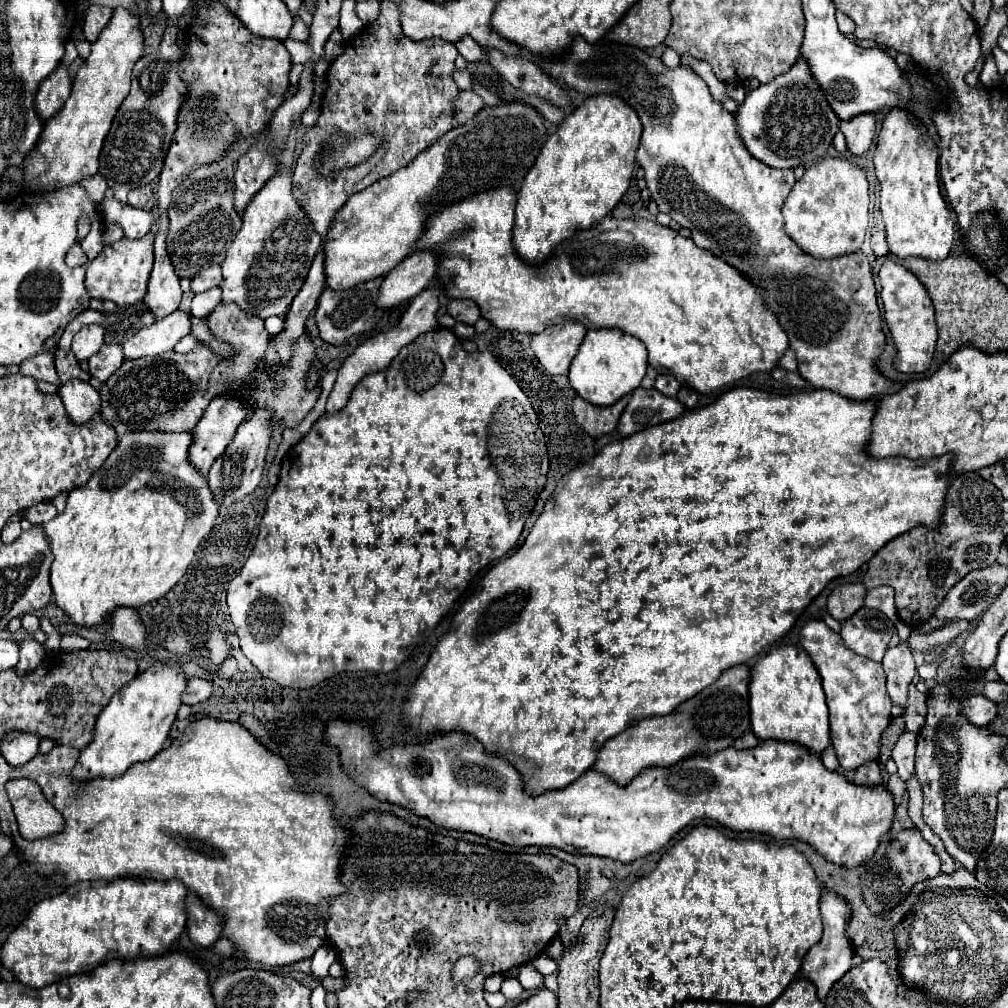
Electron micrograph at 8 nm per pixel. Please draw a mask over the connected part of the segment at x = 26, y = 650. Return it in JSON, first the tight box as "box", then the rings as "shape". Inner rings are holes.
{"box":[14,639,46,675],"shape":[[[26,639],[20,643],[20,661],[16,663],[14,671],[18,671],[18,675],[28,675],[30,671],[34,671],[38,667],[38,663],[44,659],[46,651],[40,643],[36,643],[34,639]]]}

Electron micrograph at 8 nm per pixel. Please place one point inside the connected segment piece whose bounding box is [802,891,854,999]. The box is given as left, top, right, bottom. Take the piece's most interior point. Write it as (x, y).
(827, 961)

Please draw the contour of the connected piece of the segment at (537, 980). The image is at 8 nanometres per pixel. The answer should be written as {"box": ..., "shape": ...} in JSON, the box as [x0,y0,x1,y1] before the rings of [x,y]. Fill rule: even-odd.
{"box":[518,963,544,989],"shape":[[[526,963],[520,967],[520,973],[518,973],[518,981],[524,989],[538,989],[542,987],[544,983],[544,977],[536,971],[536,967],[532,963]]]}

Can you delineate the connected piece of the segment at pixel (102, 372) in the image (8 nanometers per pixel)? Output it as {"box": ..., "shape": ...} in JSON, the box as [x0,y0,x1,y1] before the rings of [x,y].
{"box":[90,343,124,381],"shape":[[[116,343],[102,345],[102,349],[90,357],[90,375],[94,375],[98,381],[106,381],[124,361],[122,347]]]}

